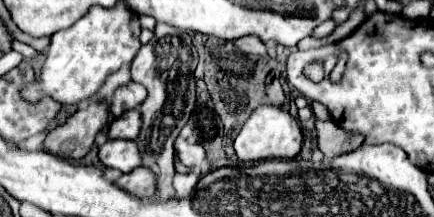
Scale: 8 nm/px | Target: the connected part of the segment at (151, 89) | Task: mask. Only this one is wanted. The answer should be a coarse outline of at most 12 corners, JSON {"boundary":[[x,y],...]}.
{"boundary":[[158,23],[132,61],[148,97],[134,143],[172,199],[174,139],[194,101],[198,53]]}

